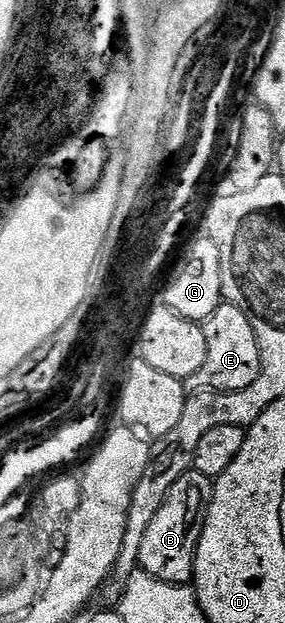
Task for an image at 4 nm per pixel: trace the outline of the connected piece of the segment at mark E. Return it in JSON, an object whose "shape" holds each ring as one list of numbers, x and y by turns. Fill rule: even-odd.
{"shape":[[222,302,221,307,215,309,215,313,211,313,211,317,205,320,203,326,207,337,207,361,203,361,203,369,199,369,199,373,184,380,186,392,247,389,247,385,251,385,251,381,255,381,255,377,259,377,261,372,259,341,255,337,255,329,251,329,251,321,247,317,247,313,233,303]]}

